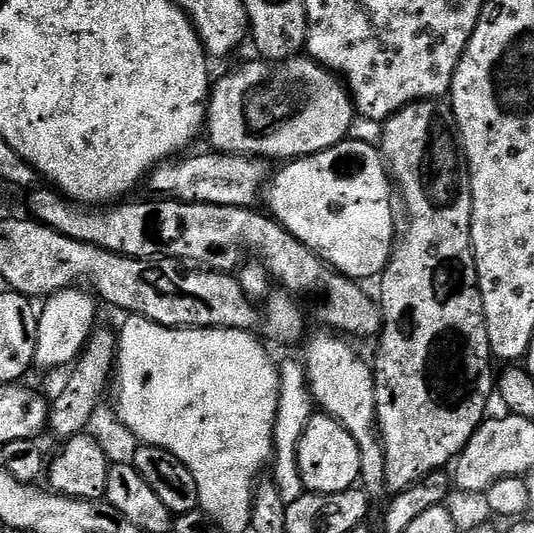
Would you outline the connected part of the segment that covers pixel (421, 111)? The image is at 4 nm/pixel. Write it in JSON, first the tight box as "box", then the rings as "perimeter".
{"box":[372,100,496,494],"perimeter":[[[419,100],[416,104],[410,104],[407,108],[401,108],[394,113],[389,120],[382,124],[382,139],[380,151],[383,161],[388,165],[388,171],[396,185],[400,204],[406,207],[406,229],[397,233],[394,250],[390,253],[390,260],[386,263],[380,283],[382,283],[382,300],[380,309],[382,313],[381,332],[376,337],[378,353],[372,359],[372,371],[374,373],[374,415],[376,427],[384,454],[384,474],[386,475],[386,488],[391,493],[397,494],[408,490],[416,482],[420,482],[428,474],[445,469],[466,449],[466,444],[472,438],[482,421],[487,419],[486,407],[490,404],[490,395],[496,392],[496,371],[492,363],[492,353],[488,342],[488,330],[486,329],[486,315],[482,305],[482,295],[478,289],[478,275],[474,265],[474,247],[470,237],[470,219],[472,218],[472,194],[470,193],[469,179],[464,175],[464,160],[460,155],[460,140],[456,135],[454,114],[446,102],[438,100]]]}

